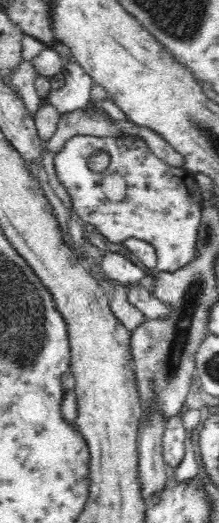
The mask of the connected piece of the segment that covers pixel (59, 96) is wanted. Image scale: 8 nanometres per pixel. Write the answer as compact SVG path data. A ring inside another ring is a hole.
M68 50L68 57L65 59L62 74L66 79L65 85L57 91L50 91L47 98L49 103L57 109L58 113L70 112L76 108L84 108L90 104L90 90L95 84L93 79L80 66L78 60L71 56Z

